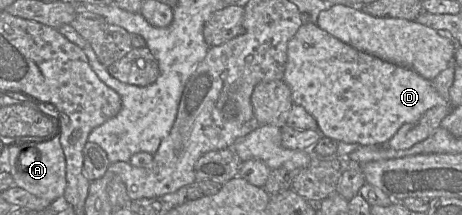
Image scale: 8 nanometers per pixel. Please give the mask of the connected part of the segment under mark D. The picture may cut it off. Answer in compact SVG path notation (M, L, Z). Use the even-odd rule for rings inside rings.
M313 23L302 24L288 42L283 80L291 90L293 103L303 106L316 119L322 136L360 146L386 145L404 124L415 122L427 110L446 103L432 81L414 70L357 50Z

